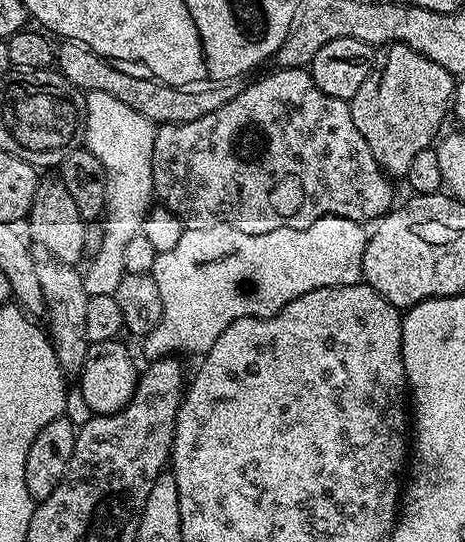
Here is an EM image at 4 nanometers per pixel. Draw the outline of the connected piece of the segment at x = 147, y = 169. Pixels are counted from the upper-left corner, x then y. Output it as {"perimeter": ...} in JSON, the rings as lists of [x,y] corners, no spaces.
{"perimeter":[[[103,91],[85,93],[83,114],[83,145],[91,150],[95,159],[103,163],[105,172],[105,212],[103,214],[103,244],[99,255],[88,262],[89,270],[84,270],[85,286],[90,297],[114,295],[119,287],[119,279],[126,275],[123,255],[127,243],[135,239],[145,228],[145,214],[154,200],[153,191],[153,148],[157,129],[139,111],[131,111],[127,103],[119,103],[112,95]]]}

